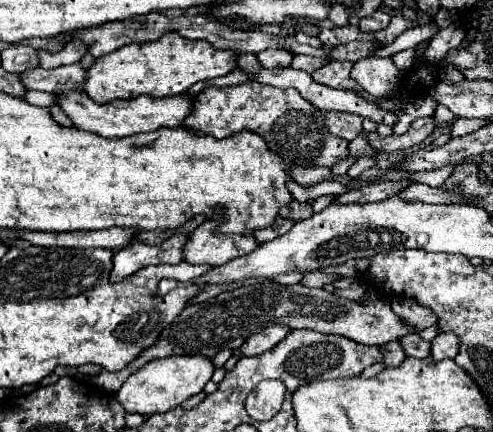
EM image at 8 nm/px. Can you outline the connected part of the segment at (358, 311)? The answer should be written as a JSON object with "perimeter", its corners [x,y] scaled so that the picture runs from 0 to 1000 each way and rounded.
{"perimeter":[[[529,650],[513,660],[493,660],[473,674],[452,674],[432,692],[420,692],[404,706],[375,711],[343,757],[335,757],[306,803],[290,808],[282,831],[266,836],[249,859],[201,859],[197,868],[181,873],[189,891],[209,896],[217,905],[237,905],[245,887],[270,868],[278,854],[286,854],[298,836],[343,826],[343,822],[412,822],[432,826],[448,808],[477,808],[493,799],[509,775],[533,766],[546,752],[582,752],[586,762],[631,762],[647,771],[671,771],[692,775],[704,785],[716,785],[732,799],[761,799],[773,803],[789,789],[801,789],[826,771],[838,771],[842,762],[817,752],[817,743],[793,720],[789,697],[769,688],[757,669],[748,669],[748,697],[724,701],[696,688],[684,688],[680,678],[667,678],[659,669],[623,669],[615,660],[570,660],[558,650]]]}

